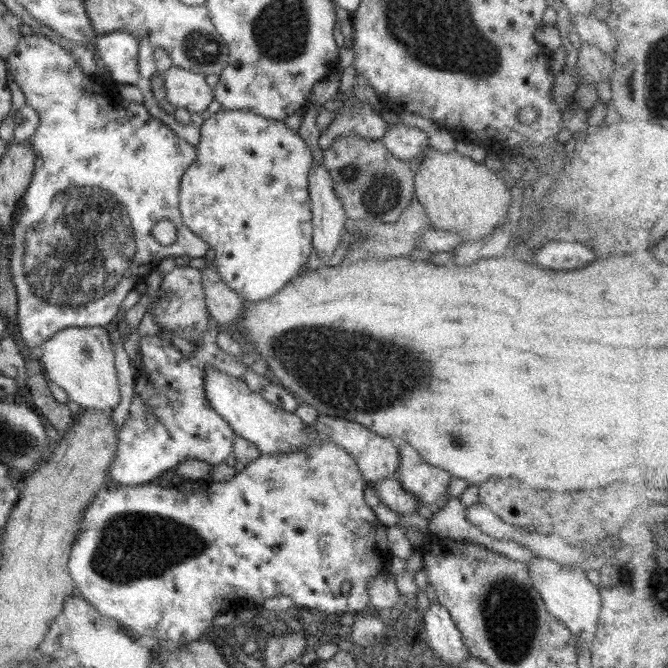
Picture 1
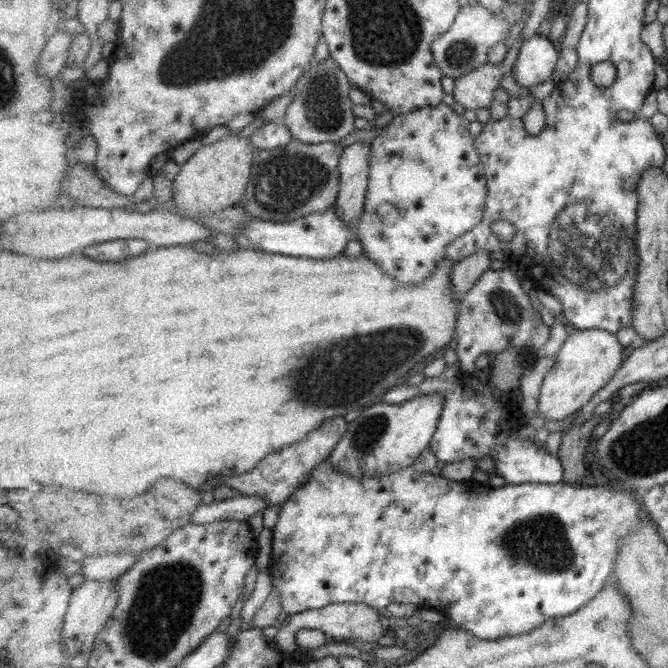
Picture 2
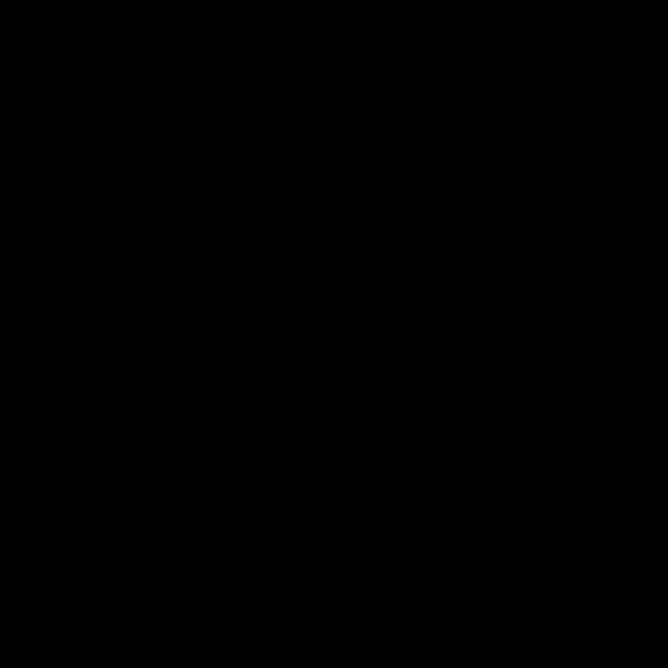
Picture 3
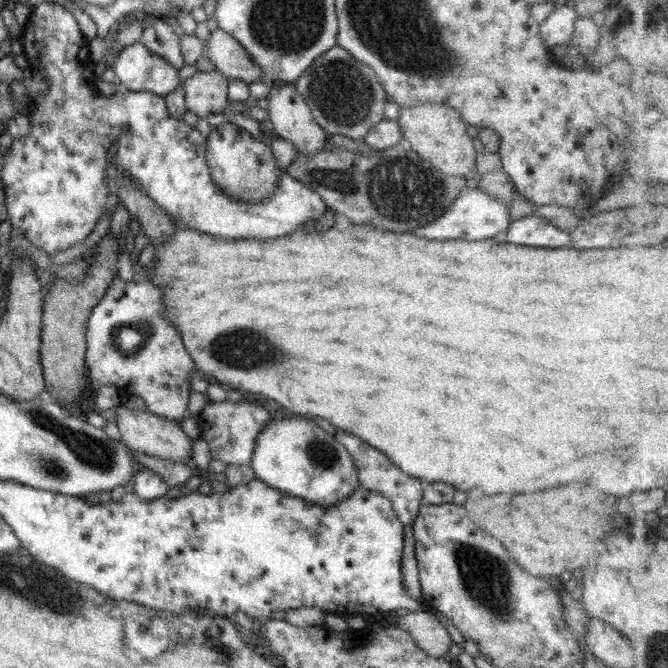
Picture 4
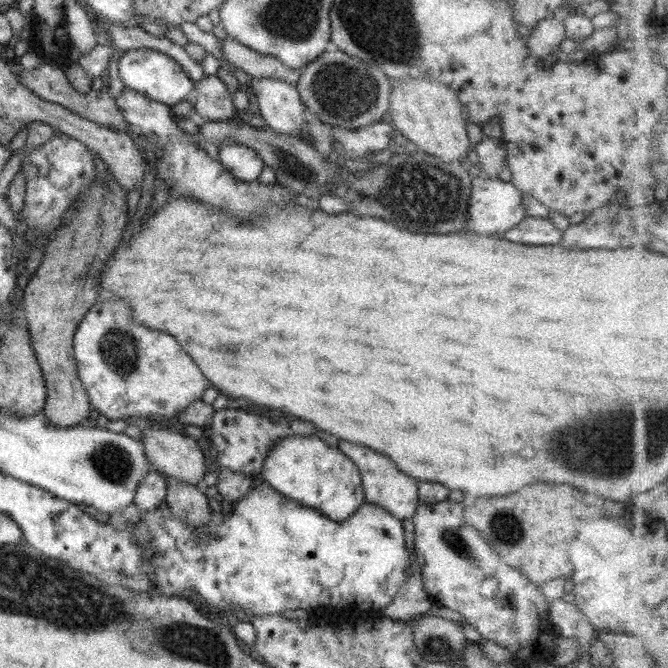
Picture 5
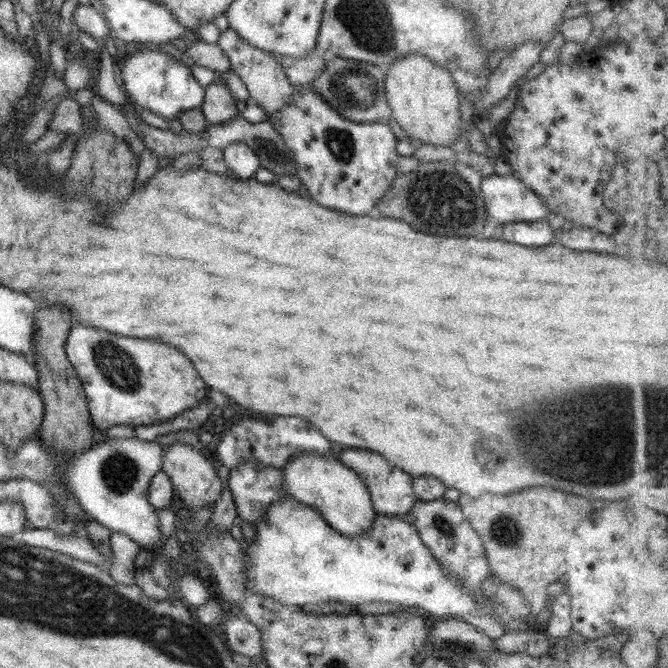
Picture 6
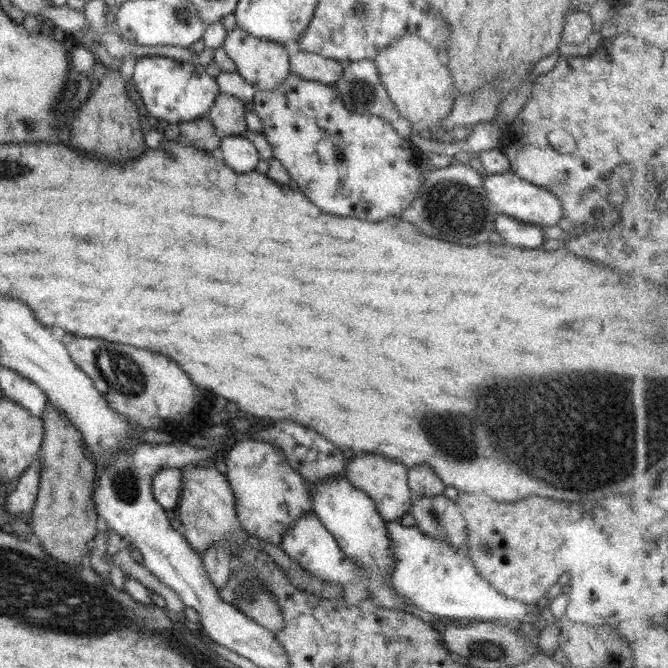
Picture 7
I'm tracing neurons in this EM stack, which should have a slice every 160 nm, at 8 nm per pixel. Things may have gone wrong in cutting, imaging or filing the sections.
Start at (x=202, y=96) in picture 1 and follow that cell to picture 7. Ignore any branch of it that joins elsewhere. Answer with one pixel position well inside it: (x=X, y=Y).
(x=227, y=115)

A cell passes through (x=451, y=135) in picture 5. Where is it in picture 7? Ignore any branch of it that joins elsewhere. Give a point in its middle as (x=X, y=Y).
(x=414, y=75)

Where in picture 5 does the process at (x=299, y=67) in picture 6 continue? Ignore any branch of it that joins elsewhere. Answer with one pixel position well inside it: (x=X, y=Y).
(x=256, y=66)

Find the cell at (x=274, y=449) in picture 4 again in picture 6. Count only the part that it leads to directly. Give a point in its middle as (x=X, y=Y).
(x=336, y=492)

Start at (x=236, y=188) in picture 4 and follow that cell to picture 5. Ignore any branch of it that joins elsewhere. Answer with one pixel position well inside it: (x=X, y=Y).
(x=241, y=163)

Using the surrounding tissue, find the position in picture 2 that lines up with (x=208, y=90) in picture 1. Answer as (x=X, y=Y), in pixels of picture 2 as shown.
(x=459, y=90)

